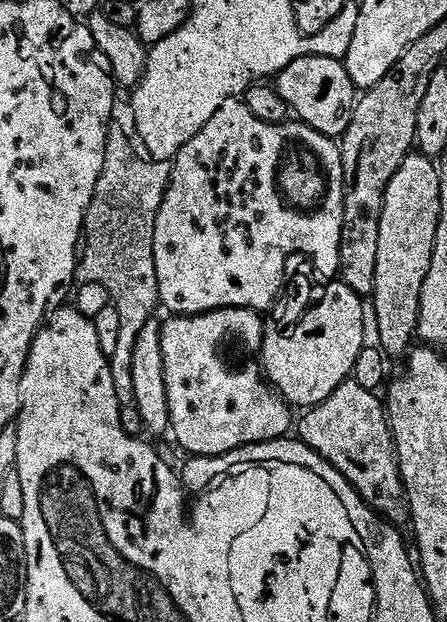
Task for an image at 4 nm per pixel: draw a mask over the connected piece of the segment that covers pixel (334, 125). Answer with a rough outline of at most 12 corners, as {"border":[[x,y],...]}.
{"border":[[306,55],[276,75],[297,121],[335,140],[358,89],[341,59]]}

